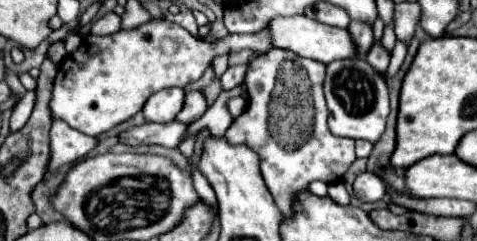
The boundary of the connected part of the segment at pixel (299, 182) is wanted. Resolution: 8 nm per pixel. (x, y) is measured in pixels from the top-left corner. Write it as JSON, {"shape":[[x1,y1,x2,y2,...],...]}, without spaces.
{"shape":[[271,49,249,63,245,85,247,85,247,107,245,111,231,123,225,137,229,143,245,143,261,157,261,175,269,193,273,195,275,205,281,209,283,215,292,215,292,202,301,191,309,190,309,183,319,179,325,183,339,181,345,171,351,167,355,157,353,139,331,135,327,127,327,105,323,97,323,79,325,79,325,65,317,63,315,59,305,59,293,55,293,51]]}

